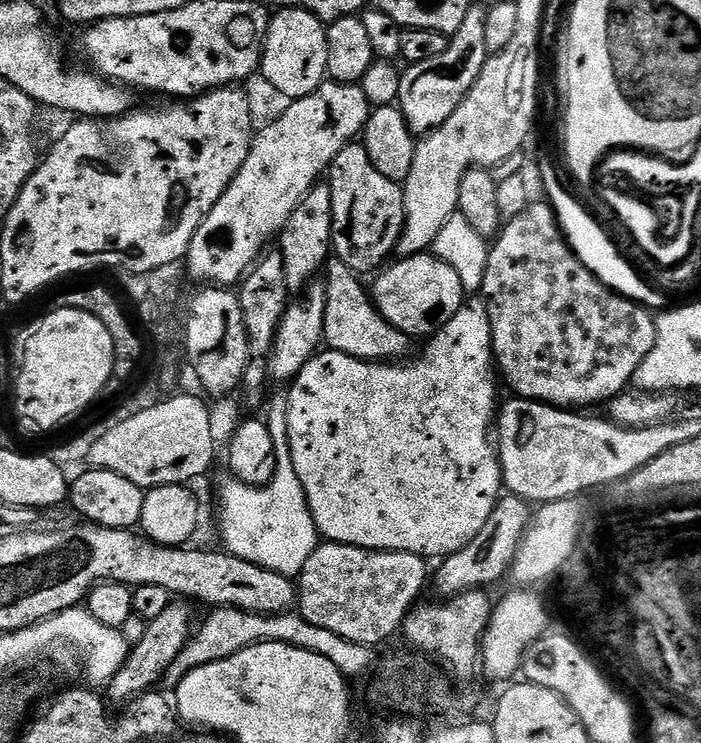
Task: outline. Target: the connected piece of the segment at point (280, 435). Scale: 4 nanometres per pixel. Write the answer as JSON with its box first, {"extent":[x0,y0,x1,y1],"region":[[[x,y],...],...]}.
{"extent":[220,415,318,578],"region":[[[287,415],[267,417],[266,423],[274,438],[276,447],[276,469],[274,478],[262,488],[255,488],[235,478],[227,478],[220,484],[220,536],[224,539],[223,547],[232,555],[246,562],[254,562],[260,568],[274,570],[289,578],[299,577],[302,566],[306,566],[306,558],[314,554],[318,543],[316,523],[308,509],[308,499],[302,490],[302,482],[298,482],[298,474],[292,465],[288,449]]]}

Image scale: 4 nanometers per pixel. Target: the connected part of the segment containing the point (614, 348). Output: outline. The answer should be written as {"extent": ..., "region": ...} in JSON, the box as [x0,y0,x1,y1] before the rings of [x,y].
{"extent":[482,201,656,410],"region":[[[545,201],[532,202],[518,215],[509,219],[501,227],[499,235],[491,241],[491,247],[487,249],[488,261],[486,262],[486,278],[482,289],[482,300],[488,309],[490,318],[490,330],[492,331],[492,354],[495,367],[499,375],[513,388],[515,395],[521,400],[539,400],[542,404],[559,406],[565,410],[584,410],[587,404],[600,404],[613,400],[633,383],[638,366],[654,350],[656,341],[656,322],[653,313],[645,308],[643,304],[637,304],[634,300],[628,300],[619,292],[613,292],[607,288],[596,275],[585,266],[584,261],[577,256],[569,244],[564,229],[556,218],[550,204]]]}

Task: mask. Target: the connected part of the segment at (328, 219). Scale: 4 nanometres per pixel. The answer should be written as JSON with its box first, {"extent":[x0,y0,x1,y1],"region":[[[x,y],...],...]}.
{"extent":[278,182,333,293],"region":[[[320,182],[308,192],[306,198],[295,208],[278,237],[278,250],[284,259],[286,286],[289,293],[303,293],[309,283],[315,281],[321,275],[325,265],[329,263],[330,253],[333,251],[332,226],[331,188],[327,183]]]}

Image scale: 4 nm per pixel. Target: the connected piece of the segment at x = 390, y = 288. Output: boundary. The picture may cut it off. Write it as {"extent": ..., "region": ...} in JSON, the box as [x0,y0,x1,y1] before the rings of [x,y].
{"extent":[370,254,466,338],"region":[[[434,254],[405,256],[395,262],[397,264],[389,263],[375,277],[376,285],[370,288],[372,303],[392,328],[402,330],[413,338],[431,337],[438,327],[438,321],[440,324],[450,322],[450,318],[454,318],[454,314],[464,307],[466,293],[462,278],[458,278],[454,266],[442,262]]]}

